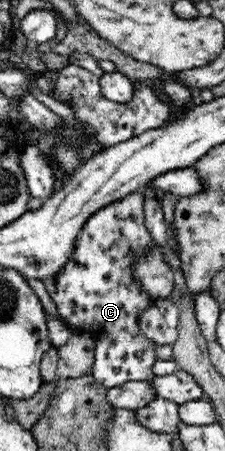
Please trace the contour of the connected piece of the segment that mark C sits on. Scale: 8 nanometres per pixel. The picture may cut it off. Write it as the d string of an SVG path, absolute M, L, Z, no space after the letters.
M135 191L92 214L79 230L74 240L75 248L71 251L63 268L42 280L59 317L65 320L73 334L85 334L97 344L90 374L99 385L105 386L108 390L125 385L125 382L152 380L155 376L153 365L158 361L155 355L158 345L147 338L139 327L140 317L145 312L145 308L151 306L153 299L141 285L137 285L137 281L131 275L131 262L143 250L156 244L145 226L143 216L145 197L143 191Z

